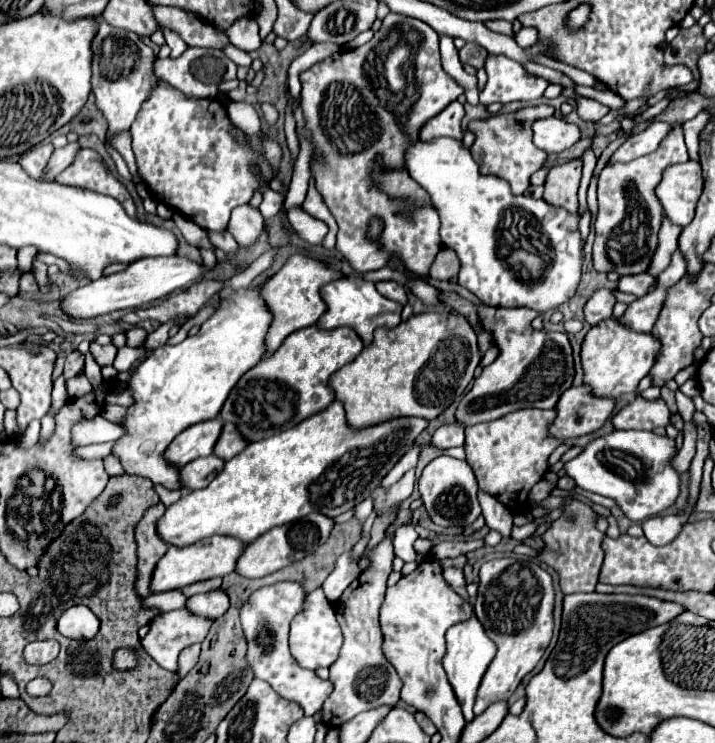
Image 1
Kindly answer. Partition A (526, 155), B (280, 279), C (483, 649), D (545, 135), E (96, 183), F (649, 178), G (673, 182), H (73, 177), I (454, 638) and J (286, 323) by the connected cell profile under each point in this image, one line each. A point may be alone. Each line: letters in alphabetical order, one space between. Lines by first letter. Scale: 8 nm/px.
A
B J
C I
D
E H
F
G

